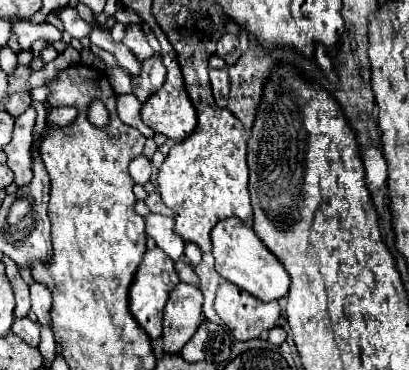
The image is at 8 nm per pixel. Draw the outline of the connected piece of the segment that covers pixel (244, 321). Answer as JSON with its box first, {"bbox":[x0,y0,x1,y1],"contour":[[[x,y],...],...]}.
{"bbox":[215,281,281,341],"contour":[[[229,281],[221,283],[217,291],[215,311],[237,341],[257,339],[263,331],[273,329],[281,317],[277,301],[263,303]]]}

